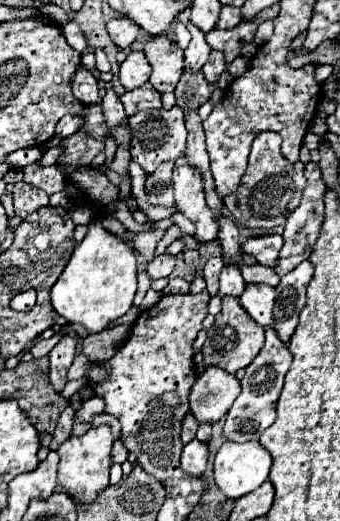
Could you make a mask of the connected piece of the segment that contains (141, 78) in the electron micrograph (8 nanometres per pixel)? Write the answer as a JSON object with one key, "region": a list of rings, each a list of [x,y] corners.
{"region":[[[133,50],[133,52],[129,52],[127,60],[121,64],[119,80],[127,90],[131,90],[131,88],[145,84],[149,80],[149,74],[151,74],[151,66],[149,66],[145,54],[141,50]]]}

